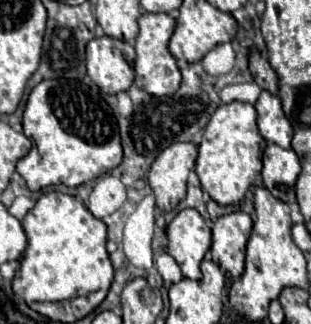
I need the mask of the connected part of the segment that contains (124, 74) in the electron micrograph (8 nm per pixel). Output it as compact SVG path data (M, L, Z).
M110 36L94 38L86 48L88 76L104 94L118 94L134 82L134 46Z

